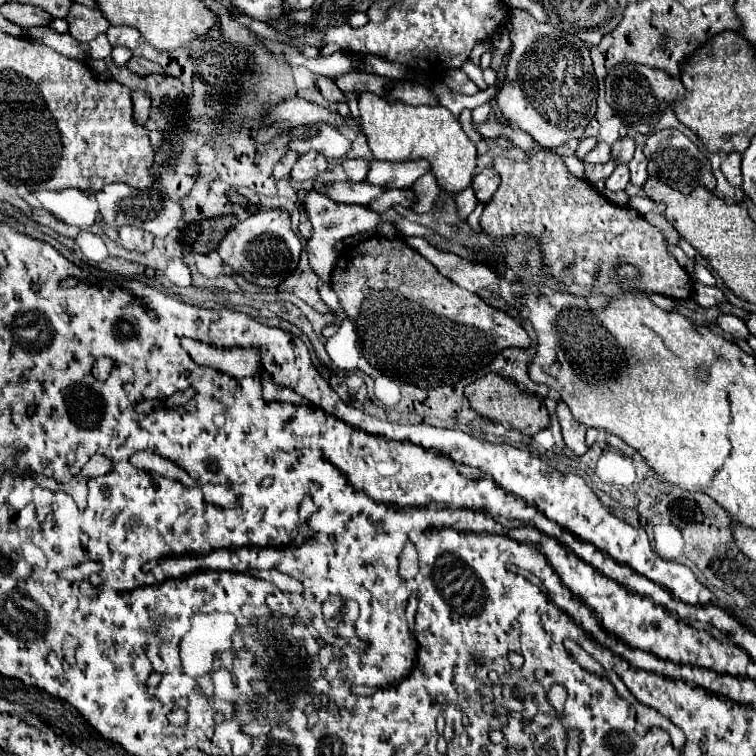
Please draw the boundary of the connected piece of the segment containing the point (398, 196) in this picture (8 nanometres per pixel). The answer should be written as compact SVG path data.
M388 189L380 197L372 199L368 203L368 207L378 211L378 213L384 213L386 209L392 209L394 205L400 204L409 209L414 203L414 193L409 189Z

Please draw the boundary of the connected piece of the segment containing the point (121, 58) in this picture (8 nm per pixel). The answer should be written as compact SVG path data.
M114 47L114 49L112 49L112 53L110 53L110 57L112 57L112 63L114 63L114 65L124 67L124 65L128 63L128 59L132 57L132 53L128 53L124 47L120 47L120 49L118 49L118 47Z

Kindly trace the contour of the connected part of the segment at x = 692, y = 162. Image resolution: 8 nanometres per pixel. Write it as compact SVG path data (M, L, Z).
M656 131L656 133L648 135L646 145L644 145L644 155L648 159L648 175L660 179L662 183L666 183L682 193L690 193L700 185L710 191L714 191L714 187L716 187L716 179L712 175L708 157L680 131Z

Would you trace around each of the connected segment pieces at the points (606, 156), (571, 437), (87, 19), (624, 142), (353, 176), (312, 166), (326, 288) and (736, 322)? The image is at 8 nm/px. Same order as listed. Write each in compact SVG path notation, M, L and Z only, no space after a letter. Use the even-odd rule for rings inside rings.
M598 143L584 159L584 163L590 163L590 165L596 165L596 163L608 163L610 161L610 145L608 143Z
M560 401L558 403L558 409L556 409L556 415L558 415L558 421L560 421L560 427L562 427L562 437L564 437L564 443L570 451L574 451L576 455L584 455L588 451L586 443L584 443L584 435L586 435L586 427L576 423L572 413L568 411L568 407Z
M72 3L66 21L68 21L68 33L82 43L96 39L100 33L106 33L106 29L110 27L110 23L104 17L100 17L96 9L90 9L80 3Z
M630 137L626 139L618 139L614 145L612 145L612 159L620 165L620 163L628 163L634 155L634 141Z
M344 159L342 167L350 181L364 181L364 175L368 173L368 161L366 159Z
M308 151L306 155L298 157L296 165L292 167L290 177L292 177L294 181L302 181L302 183L304 183L304 181L314 181L314 179L318 179L318 175L322 175L326 169L328 169L328 161L326 161L322 155L318 155L316 151Z
M320 285L320 299L332 309L332 311L338 311L340 309L340 303L338 303L338 299L336 299L336 293L332 291L332 287L330 285Z
M724 313L718 315L716 325L718 325L722 331L726 331L726 333L738 337L738 339L746 339L746 337L750 335L750 331L744 327L742 319L738 319L738 317L734 317L734 315L724 315Z

